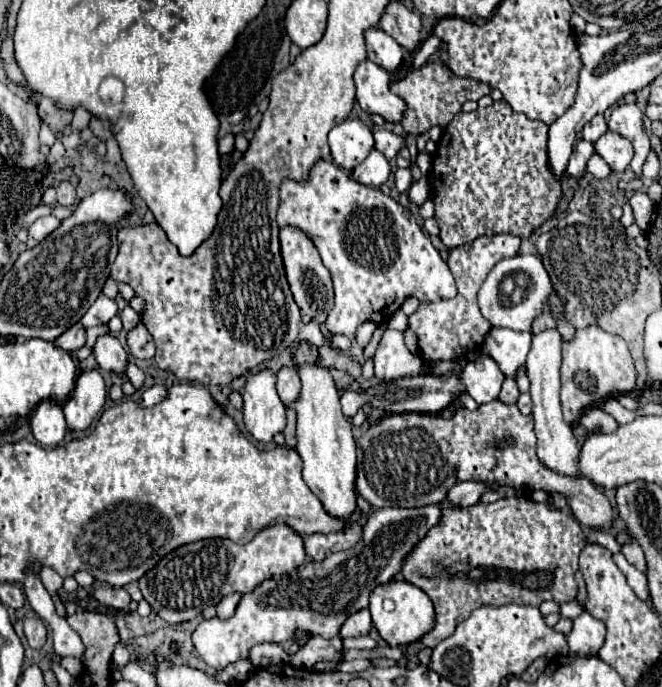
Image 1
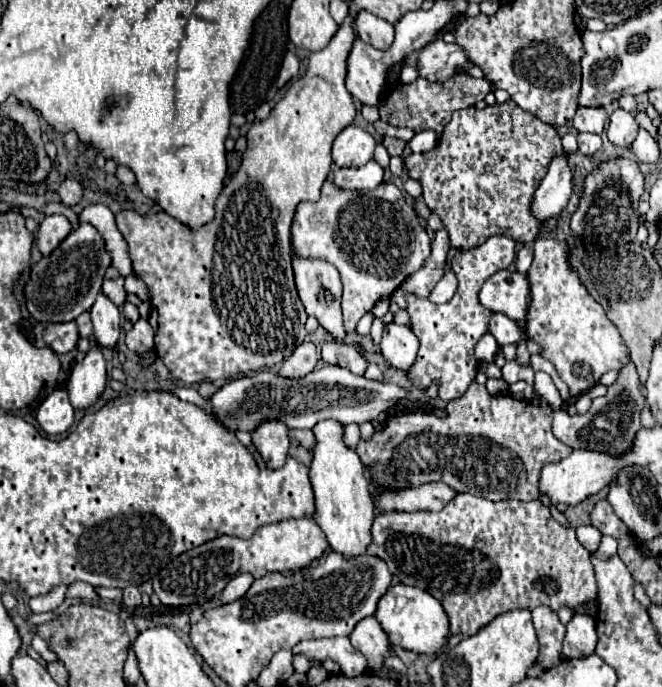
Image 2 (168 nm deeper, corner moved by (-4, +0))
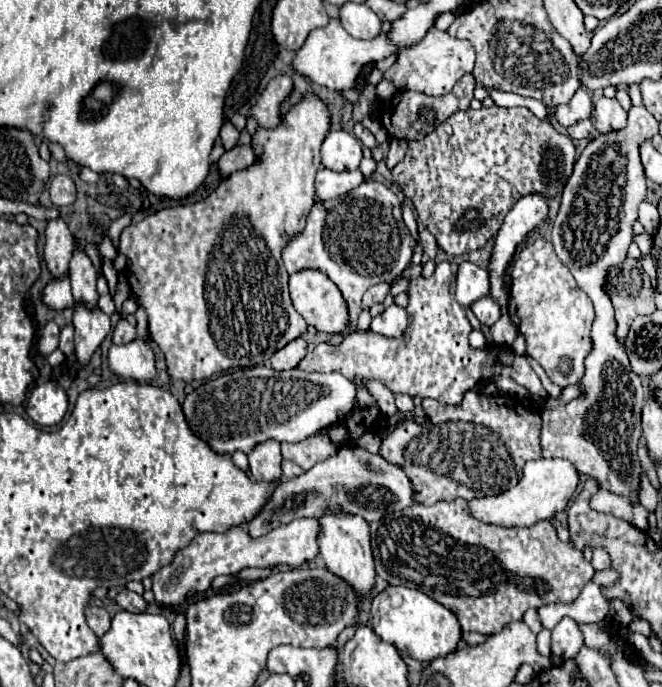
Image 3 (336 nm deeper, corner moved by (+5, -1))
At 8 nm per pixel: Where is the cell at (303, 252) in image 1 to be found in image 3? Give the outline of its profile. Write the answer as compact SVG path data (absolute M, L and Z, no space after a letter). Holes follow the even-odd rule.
M302 270L290 276L290 298L296 312L318 332L326 334L342 334L348 330L350 314L346 308L346 300L342 300L342 292L338 286L318 270Z

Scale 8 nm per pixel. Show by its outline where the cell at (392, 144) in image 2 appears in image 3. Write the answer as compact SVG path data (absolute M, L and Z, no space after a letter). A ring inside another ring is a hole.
M356 122L354 124L354 136L366 146L366 148L374 148L374 146L378 146L378 142L376 142L376 138L360 124L360 122Z

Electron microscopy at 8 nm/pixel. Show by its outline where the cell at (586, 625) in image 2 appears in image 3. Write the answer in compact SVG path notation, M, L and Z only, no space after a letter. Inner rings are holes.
M562 618L552 630L552 654L562 658L574 658L584 646L584 636L572 618Z

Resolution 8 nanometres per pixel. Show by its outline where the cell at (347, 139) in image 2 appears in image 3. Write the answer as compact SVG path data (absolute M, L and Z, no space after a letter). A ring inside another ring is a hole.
M344 130L328 132L322 142L322 166L334 172L356 170L362 160L362 144Z

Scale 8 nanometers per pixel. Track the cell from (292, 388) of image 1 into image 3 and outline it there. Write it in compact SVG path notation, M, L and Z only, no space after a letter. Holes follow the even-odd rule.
M296 338L292 342L288 342L284 348L280 348L272 358L272 368L274 370L292 370L298 366L298 362L306 356L306 340L304 338Z

